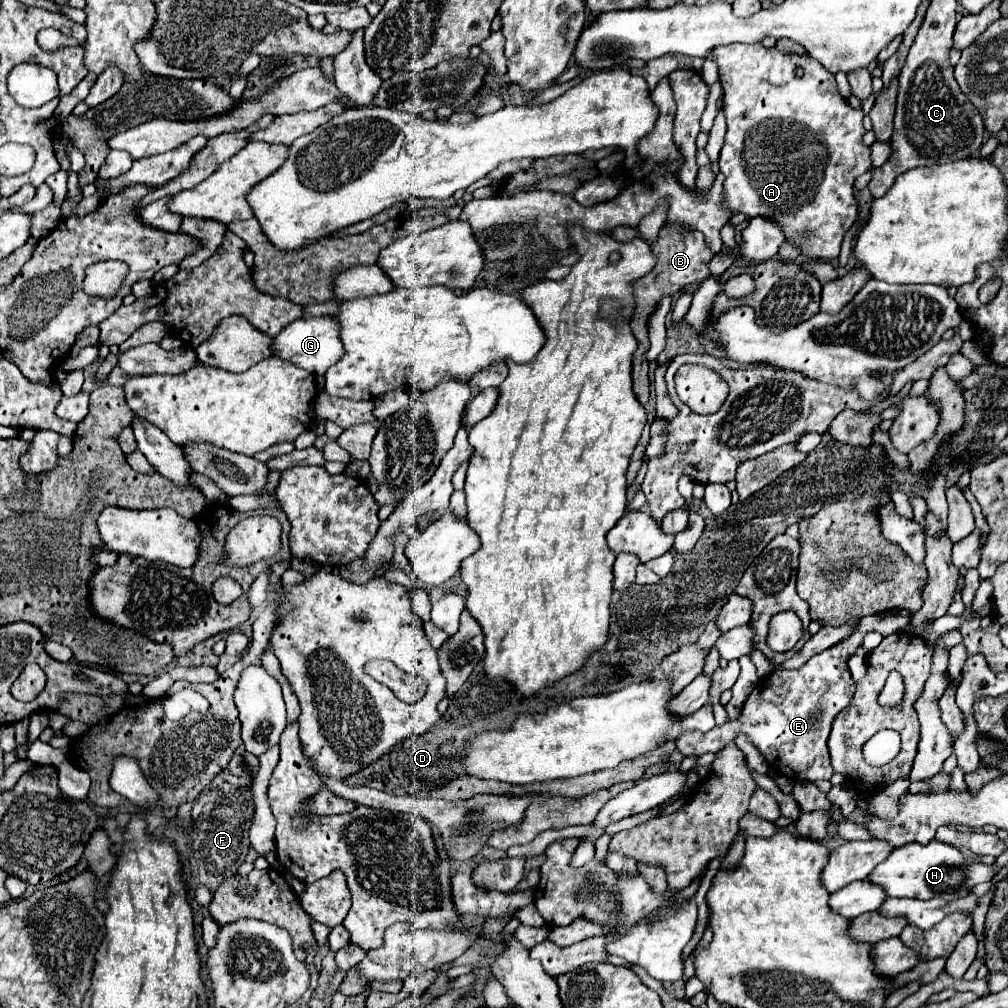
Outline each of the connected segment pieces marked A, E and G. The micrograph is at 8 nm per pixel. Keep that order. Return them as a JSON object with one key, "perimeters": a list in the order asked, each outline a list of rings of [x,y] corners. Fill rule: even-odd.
{"perimeters":[[[[760,42],[756,44],[728,44],[728,46],[720,46],[714,48],[714,56],[716,56],[716,64],[718,64],[718,72],[720,72],[720,80],[724,86],[724,114],[726,114],[726,124],[728,124],[728,132],[726,132],[726,142],[720,150],[720,172],[724,174],[724,190],[722,190],[722,204],[726,210],[730,210],[732,214],[746,214],[750,218],[754,216],[764,216],[772,222],[776,222],[780,226],[780,230],[784,232],[786,242],[796,244],[796,248],[800,248],[802,256],[808,258],[816,258],[816,260],[834,260],[838,258],[840,252],[840,244],[842,244],[842,236],[846,234],[846,230],[854,224],[856,220],[856,212],[858,212],[858,202],[854,198],[852,192],[852,184],[854,180],[868,172],[872,168],[870,164],[870,148],[862,144],[862,134],[866,132],[862,126],[862,118],[864,112],[858,108],[852,108],[836,90],[836,80],[834,74],[830,74],[818,60],[812,60],[810,56],[800,56],[800,54],[784,54],[778,52],[778,48],[764,48]],[[802,66],[804,76],[796,78],[794,76],[794,68]]],[[[872,614],[860,618],[848,640],[842,640],[840,644],[812,656],[798,670],[774,670],[772,674],[762,678],[752,688],[736,720],[728,720],[724,726],[716,726],[708,732],[682,732],[676,740],[676,748],[684,757],[700,756],[704,752],[718,752],[724,746],[732,744],[738,734],[744,734],[762,752],[774,772],[790,780],[830,780],[830,776],[834,774],[826,748],[830,726],[836,714],[848,708],[856,688],[846,662],[862,646],[862,640],[868,632],[876,630],[882,636],[888,636],[892,632],[904,630],[906,624],[906,616],[882,618],[878,614]]],[[[316,316],[316,318],[300,318],[288,324],[276,338],[274,338],[274,352],[294,362],[296,366],[310,370],[316,376],[322,376],[340,356],[344,356],[344,342],[340,340],[340,326],[336,324],[334,316]]]]}

